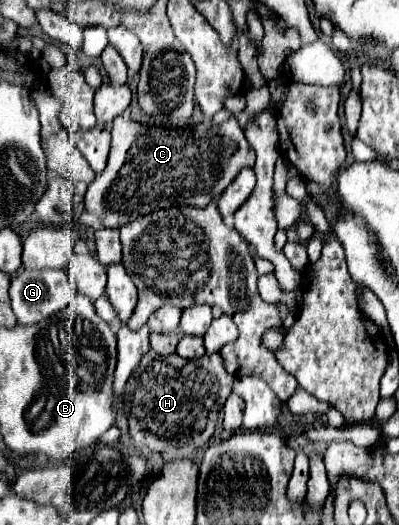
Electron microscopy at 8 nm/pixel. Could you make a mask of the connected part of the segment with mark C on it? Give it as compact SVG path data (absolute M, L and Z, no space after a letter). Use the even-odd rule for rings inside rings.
M124 116L112 120L110 132L110 154L104 172L100 172L94 182L88 186L86 192L86 212L94 214L100 226L120 228L132 222L136 216L150 214L160 208L170 208L178 204L190 204L204 208L208 202L216 200L224 188L236 178L236 174L246 168L254 166L256 154L248 146L248 140L238 124L236 118L226 120L224 124L210 124L202 122L198 126L172 126L172 124L140 124L132 122Z

